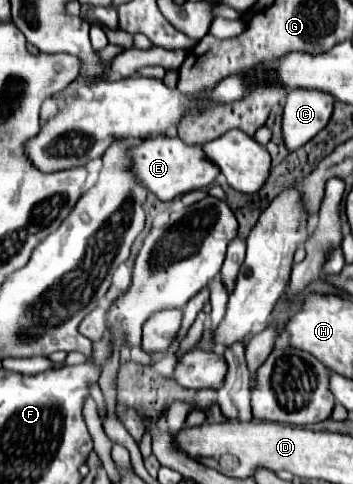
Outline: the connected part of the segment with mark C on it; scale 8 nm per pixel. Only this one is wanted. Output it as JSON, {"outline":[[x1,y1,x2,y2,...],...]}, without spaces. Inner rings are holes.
{"outline":[[292,90,284,104,282,138,288,152,312,140,330,120,334,98,310,90]]}

